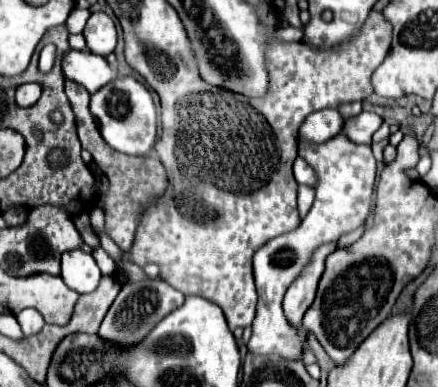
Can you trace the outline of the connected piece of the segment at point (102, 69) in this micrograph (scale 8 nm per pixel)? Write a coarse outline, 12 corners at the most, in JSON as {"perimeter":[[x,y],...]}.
{"perimeter":[[69,50],[65,78],[95,94],[115,78],[107,60],[89,50]]}

